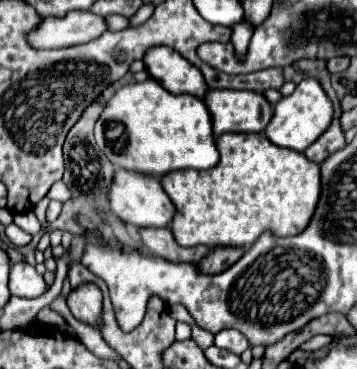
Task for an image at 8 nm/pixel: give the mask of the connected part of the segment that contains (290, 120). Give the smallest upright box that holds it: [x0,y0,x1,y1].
[265,74,333,152]

